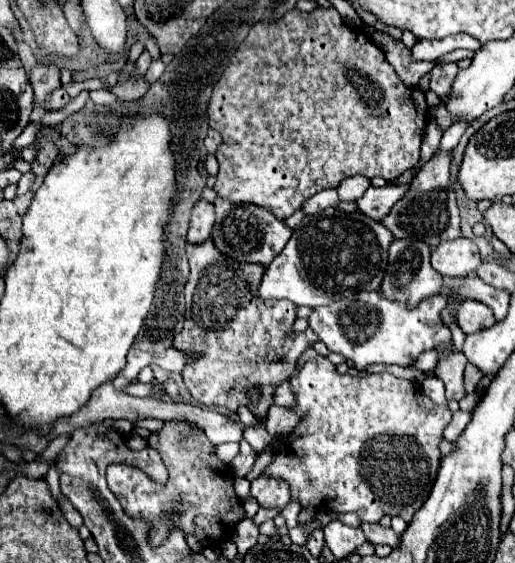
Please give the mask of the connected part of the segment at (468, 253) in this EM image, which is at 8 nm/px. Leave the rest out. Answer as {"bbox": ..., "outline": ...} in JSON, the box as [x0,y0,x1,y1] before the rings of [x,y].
{"bbox":[432,239,480,277],"outline":[[[470,239],[440,241],[432,251],[432,267],[444,277],[464,277],[474,275],[480,265],[480,251]]]}

